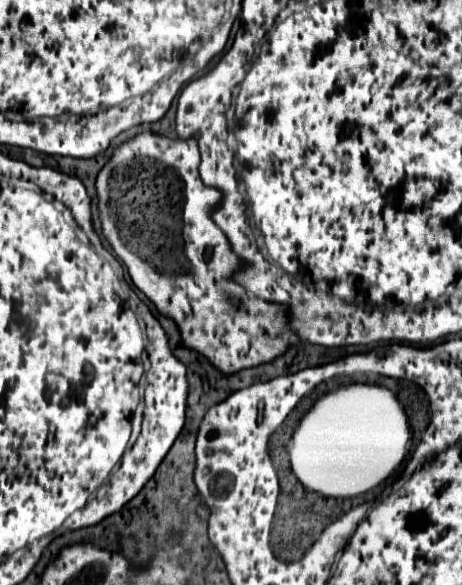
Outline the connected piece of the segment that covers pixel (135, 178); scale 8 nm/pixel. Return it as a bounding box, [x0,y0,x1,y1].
[97,132,293,374]

